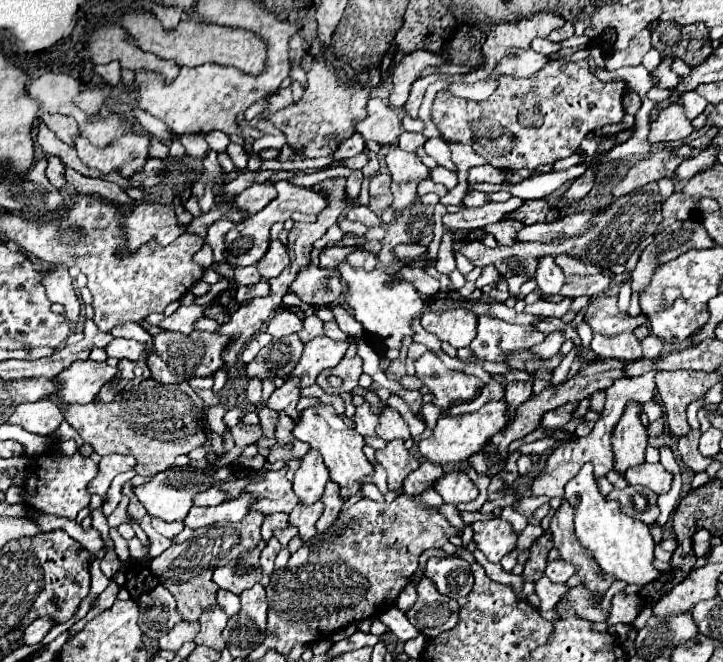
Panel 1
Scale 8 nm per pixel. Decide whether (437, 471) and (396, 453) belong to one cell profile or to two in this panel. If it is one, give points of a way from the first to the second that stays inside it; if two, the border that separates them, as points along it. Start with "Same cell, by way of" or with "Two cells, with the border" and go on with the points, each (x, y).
Two cells, with the border (402, 489), (404, 479), (410, 473), (412, 473), (412, 471), (415, 471), (416, 469), (418, 469), (418, 467), (420, 467), (421, 459)

